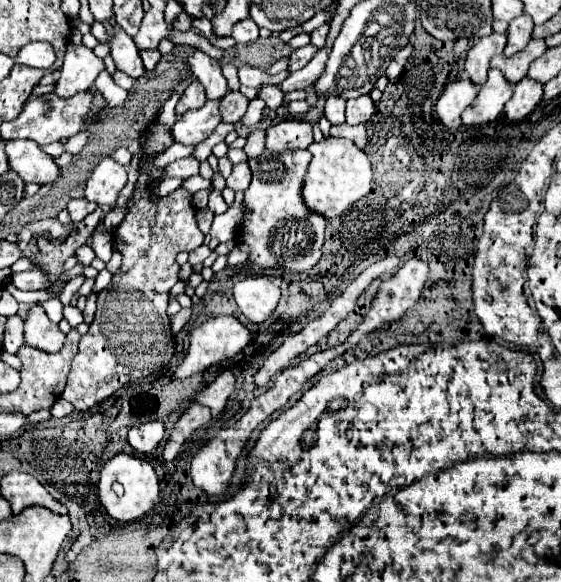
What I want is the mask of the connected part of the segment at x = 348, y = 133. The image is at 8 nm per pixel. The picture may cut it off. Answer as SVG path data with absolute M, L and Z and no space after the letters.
M359 123L359 125L333 125L331 127L331 137L345 137L345 139L351 139L359 149L363 149L367 145L367 131L365 131L365 125Z

